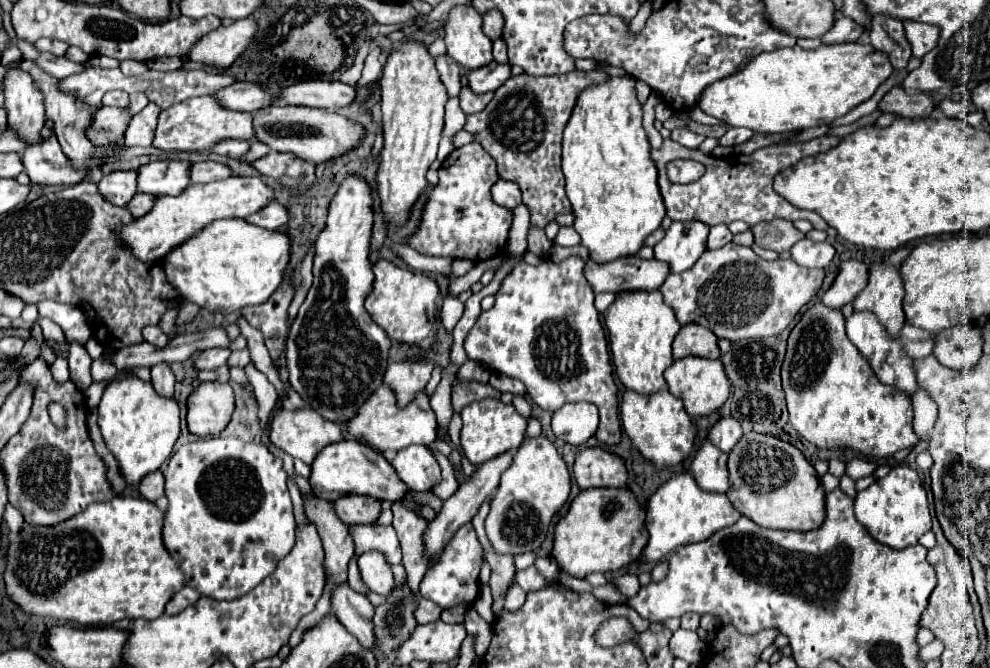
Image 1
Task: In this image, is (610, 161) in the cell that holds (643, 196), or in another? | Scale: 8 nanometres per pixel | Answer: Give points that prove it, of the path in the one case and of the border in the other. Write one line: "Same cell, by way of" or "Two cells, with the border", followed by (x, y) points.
Same cell, by way of (626, 158)

